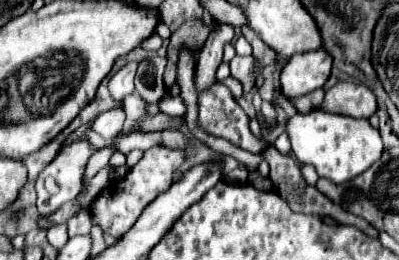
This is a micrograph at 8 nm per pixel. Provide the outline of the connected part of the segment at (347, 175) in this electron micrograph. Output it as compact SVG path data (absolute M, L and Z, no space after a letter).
M295 113L289 123L287 131L291 137L293 155L301 165L313 165L319 177L329 179L331 183L345 183L363 171L367 171L383 151L381 135L375 127L369 125L367 119L353 119L347 115L335 113Z

